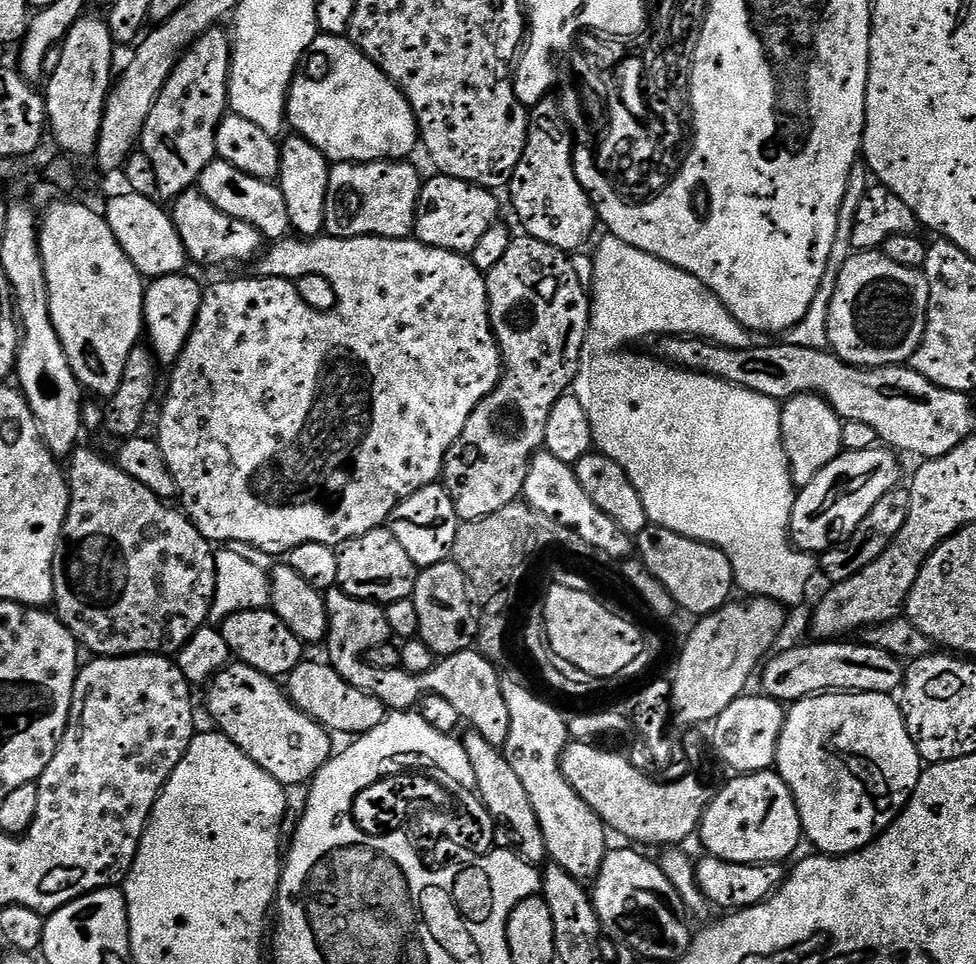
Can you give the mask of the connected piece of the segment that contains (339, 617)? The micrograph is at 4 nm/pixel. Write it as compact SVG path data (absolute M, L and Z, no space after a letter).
M338 586L326 592L324 597L328 616L327 659L344 681L378 698L384 703L385 709L394 712L415 709L420 700L420 692L437 692L426 697L420 706L420 713L430 726L451 735L457 731L461 716L471 731L480 732L486 742L490 742L495 748L503 749L510 734L510 710L502 694L502 676L501 673L496 673L499 672L497 665L491 664L479 650L469 650L443 657L435 668L421 676L405 672L401 667L378 670L368 664L364 654L376 645L389 643L391 639L385 609L379 604L347 595Z

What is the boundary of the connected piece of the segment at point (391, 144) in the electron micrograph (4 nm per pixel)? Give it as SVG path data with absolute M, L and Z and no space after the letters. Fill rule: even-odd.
M317 35L301 60L288 88L286 124L295 135L310 142L329 162L370 164L374 160L403 161L418 148L416 115L410 102L389 76L344 36Z

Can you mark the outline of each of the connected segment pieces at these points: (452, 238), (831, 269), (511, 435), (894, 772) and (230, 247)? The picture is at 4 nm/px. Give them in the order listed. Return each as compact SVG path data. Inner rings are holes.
M433 175L433 180L425 179L420 189L416 207L415 239L432 248L441 248L451 252L470 254L474 246L486 234L486 230L497 223L500 204L493 193L465 180L456 180L453 176Z
M858 160L854 166L851 167L850 176L847 178L846 191L842 196L842 204L839 207L838 230L835 231L833 245L830 248L830 255L827 258L826 271L822 276L822 282L819 284L818 293L814 296L814 300L810 304L810 310L807 311L806 317L786 334L787 343L822 350L826 350L830 346L828 330L830 302L833 301L834 290L837 289L838 277L843 267L846 266L846 262L848 262L849 258L854 254L854 215L857 214L858 205L862 202L862 198L865 197L869 187L870 173L868 165L865 161Z
M520 234L520 236L517 235L513 239L511 246L506 250L506 254L502 254L502 262L498 262L498 266L494 266L486 274L488 281L488 317L492 323L492 332L496 336L496 344L500 347L502 371L500 382L496 385L496 389L477 406L474 414L470 414L462 434L454 442L454 446L450 446L450 450L444 456L442 483L450 494L461 521L481 520L498 510L502 510L502 506L510 506L521 499L532 457L544 448L544 439L546 438L546 430L550 422L550 414L554 410L558 398L565 396L569 389L575 385L576 376L580 373L580 351L584 348L584 343L588 337L590 292L586 287L585 281L584 284L580 281L580 276L576 273L575 266L568 260L571 260L569 253L562 251L562 249L550 246L533 236Z
M825 692L822 696L807 696L805 700L795 701L787 709L784 730L780 735L780 742L776 751L774 768L786 782L786 786L792 791L792 797L798 806L803 839L807 843L809 840L816 847L813 849L825 856L849 856L855 852L861 852L866 845L872 843L881 832L886 831L900 817L901 810L907 806L908 799L912 797L912 791L916 789L916 783L920 781L922 761L908 733L908 727L904 721L904 714L900 710L899 703L889 693Z
M199 187L187 188L181 196L171 201L170 215L178 230L178 238L182 238L184 251L193 265L209 264L212 268L220 268L223 264L251 265L261 255L260 231L250 226L250 222L242 222L238 218L230 218L230 214L222 214L222 210L214 206L214 202L200 193Z

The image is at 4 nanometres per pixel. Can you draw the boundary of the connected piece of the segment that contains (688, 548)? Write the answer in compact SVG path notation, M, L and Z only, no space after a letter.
M649 524L636 537L636 552L644 568L670 591L677 607L693 616L717 612L731 599L735 587L733 568L720 548Z

